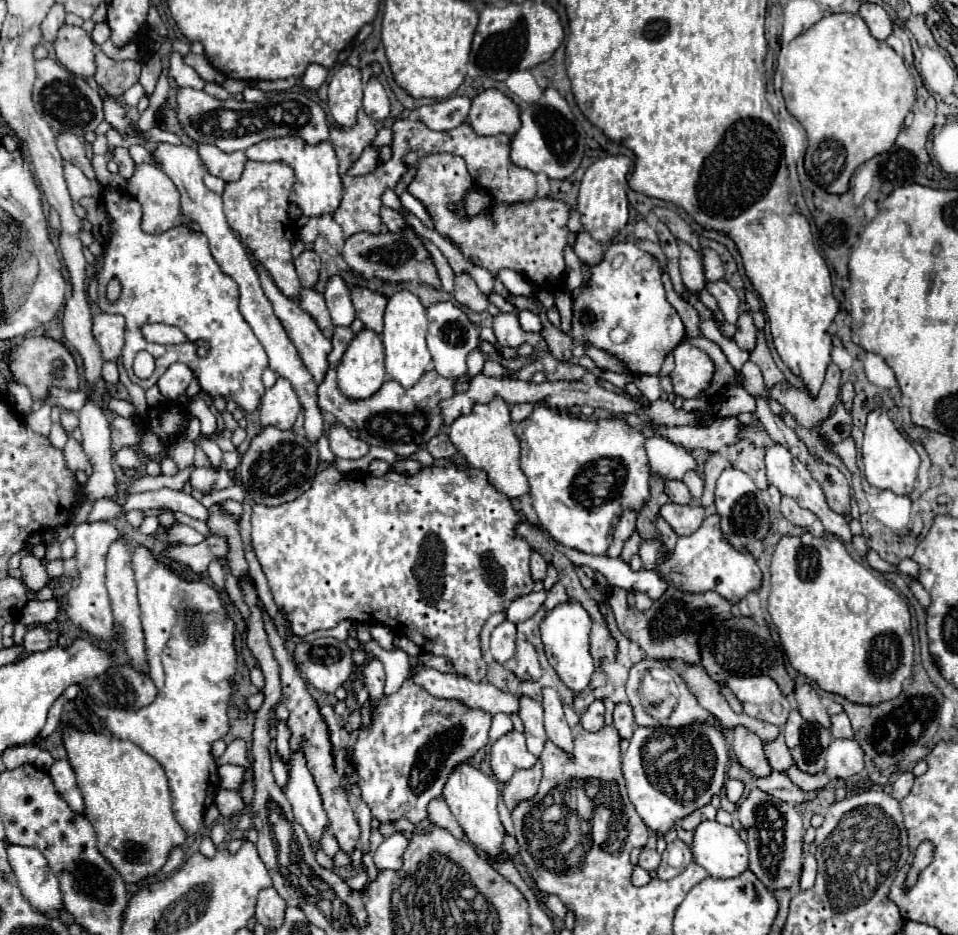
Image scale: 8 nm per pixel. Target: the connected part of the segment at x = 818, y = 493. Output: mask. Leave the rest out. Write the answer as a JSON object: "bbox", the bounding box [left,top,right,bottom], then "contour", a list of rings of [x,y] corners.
{"bbox":[766,444,852,542],"contour":[[[774,444],[774,446],[770,446],[770,448],[766,450],[766,476],[768,476],[768,482],[780,490],[780,494],[792,496],[802,508],[806,508],[806,510],[810,510],[812,514],[816,514],[818,520],[824,524],[824,530],[826,530],[826,532],[838,536],[838,538],[844,540],[844,542],[850,542],[852,532],[850,532],[850,528],[848,528],[846,518],[844,518],[842,514],[836,514],[836,512],[828,506],[826,498],[824,498],[824,492],[822,492],[822,486],[812,478],[810,470],[808,470],[796,456],[792,456],[790,450],[784,448],[782,444]]]}

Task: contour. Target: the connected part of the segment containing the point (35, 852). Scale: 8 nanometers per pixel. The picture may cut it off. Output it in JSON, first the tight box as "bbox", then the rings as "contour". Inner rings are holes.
{"bbox":[4,840,62,912],"contour":[[[8,840],[4,842],[6,842],[8,862],[14,870],[18,888],[22,890],[24,898],[40,912],[62,908],[58,878],[48,866],[42,852],[32,846],[18,846],[18,844],[10,844]]]}

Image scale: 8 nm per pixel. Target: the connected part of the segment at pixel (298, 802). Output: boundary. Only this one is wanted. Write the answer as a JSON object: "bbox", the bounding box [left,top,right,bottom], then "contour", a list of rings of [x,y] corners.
{"bbox":[286,750,328,844],"contour":[[[304,750],[292,752],[288,764],[290,764],[290,782],[286,786],[286,798],[292,804],[294,818],[302,824],[312,844],[318,844],[320,836],[324,834],[324,826],[328,824],[328,818],[314,776],[306,766]]]}

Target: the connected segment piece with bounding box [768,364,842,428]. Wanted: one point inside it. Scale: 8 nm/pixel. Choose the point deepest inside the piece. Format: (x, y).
(809, 411)

